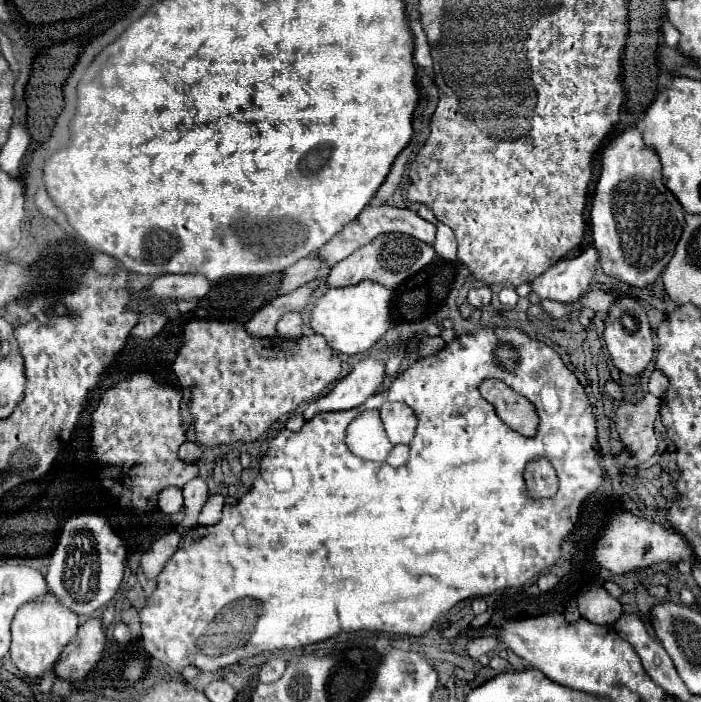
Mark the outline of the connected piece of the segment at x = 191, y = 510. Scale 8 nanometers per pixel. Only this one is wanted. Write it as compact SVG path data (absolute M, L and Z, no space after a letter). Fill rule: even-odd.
M192 479L190 483L184 485L182 495L184 495L184 521L176 527L176 531L184 535L192 527L196 527L198 513L200 513L200 509L204 507L204 503L208 499L208 487L202 479Z

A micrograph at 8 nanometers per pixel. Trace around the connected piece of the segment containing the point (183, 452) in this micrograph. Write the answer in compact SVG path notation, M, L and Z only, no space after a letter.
M186 441L186 443L180 445L178 455L180 455L180 459L184 459L186 463L194 463L194 461L200 459L200 455L202 455L202 447L200 447L198 443L190 443L190 441Z

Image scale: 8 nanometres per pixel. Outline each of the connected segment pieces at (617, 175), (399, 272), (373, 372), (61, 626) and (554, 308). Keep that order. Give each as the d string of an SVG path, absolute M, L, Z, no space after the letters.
M628 127L626 131L622 131L602 153L602 175L592 197L590 221L594 247L600 253L600 267L606 275L612 275L632 287L650 287L674 255L684 227L684 209L664 185L660 159L652 147L644 145L644 137L636 127Z
M386 233L376 237L374 241L370 241L368 245L360 247L358 251L354 251L348 259L336 263L336 267L330 269L328 275L328 285L330 287L346 287L346 285L356 285L364 279L372 279L378 283L384 283L386 287L398 287L404 279L408 279L410 275L418 273L424 265L428 265L434 259L434 247L428 243L422 243L414 237L402 235L402 233Z
M378 359L358 361L352 367L352 371L334 385L334 389L328 395L308 405L308 409L304 411L304 419L308 421L324 411L344 411L362 405L368 397L372 397L380 389L382 379L384 379L382 361Z
M44 595L32 603L26 603L16 611L12 621L12 649L10 657L14 665L30 679L40 679L46 671L54 669L64 647L74 639L78 631L78 615L62 607L62 603L52 595Z
M542 300L542 308L551 316L556 319L560 319L573 312L579 312L582 308L580 301L573 304L562 304L551 300Z

